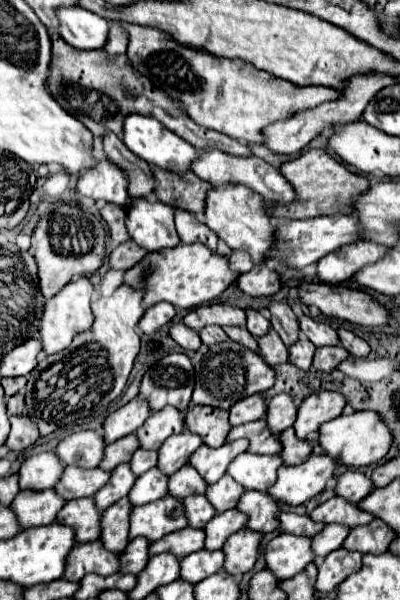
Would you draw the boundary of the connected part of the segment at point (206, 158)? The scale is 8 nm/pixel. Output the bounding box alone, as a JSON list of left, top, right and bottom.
[191,149,295,205]

